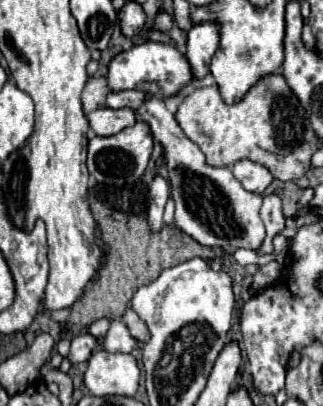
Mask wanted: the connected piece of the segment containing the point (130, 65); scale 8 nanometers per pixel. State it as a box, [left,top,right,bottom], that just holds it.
[106,42,192,96]

